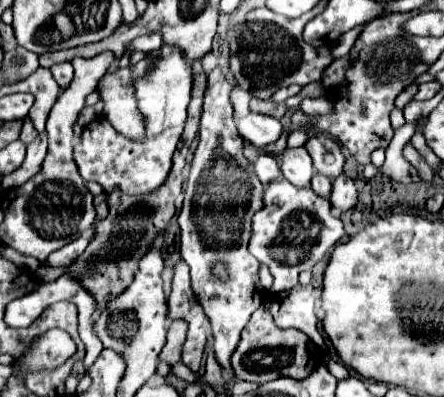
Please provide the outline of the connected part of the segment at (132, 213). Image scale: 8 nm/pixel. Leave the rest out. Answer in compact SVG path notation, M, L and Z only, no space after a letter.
M195 60L193 64L193 90L191 90L191 104L189 104L189 118L181 136L181 142L175 150L173 156L173 168L169 172L167 182L163 184L163 188L159 188L153 194L145 194L145 196L129 196L123 194L119 188L113 190L111 194L107 194L107 204L109 204L109 216L97 226L97 234L95 238L89 242L87 250L83 252L81 258L77 258L69 268L47 268L41 266L35 274L43 280L43 282L51 282L57 276L61 276L61 272L71 270L73 276L77 276L77 280L81 280L81 284L85 284L85 288L89 288L89 292L93 292L93 296L97 296L97 302L107 300L109 296L117 296L117 292L123 292L129 286L129 280L133 280L133 268L137 268L137 260L141 260L141 256L147 250L147 244L151 244L161 232L165 232L171 216L175 214L175 198L181 194L181 170L185 166L185 156L189 152L189 146L193 142L193 138L197 136L199 130L199 118L201 118L201 106L203 106L203 94L207 88L207 74L201 68L201 62Z

